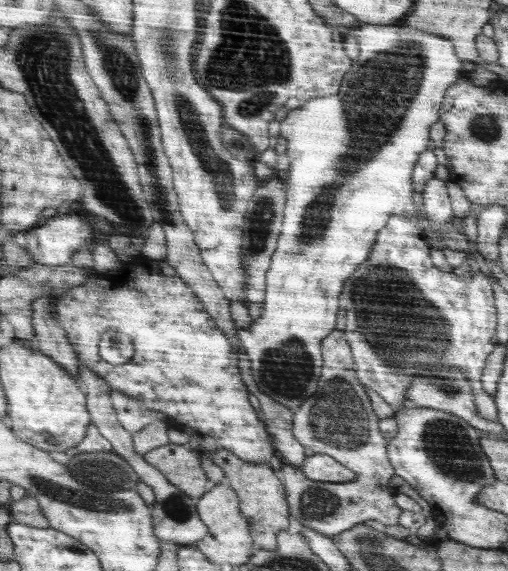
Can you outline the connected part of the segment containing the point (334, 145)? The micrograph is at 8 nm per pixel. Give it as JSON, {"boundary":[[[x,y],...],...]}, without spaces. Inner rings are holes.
{"boundary":[[[404,23],[391,25],[362,24],[355,27],[351,33],[357,38],[360,54],[353,60],[352,69],[344,75],[337,95],[328,98],[311,99],[294,110],[287,111],[280,117],[280,137],[287,141],[286,154],[289,155],[290,168],[286,181],[286,202],[284,205],[284,218],[278,237],[276,250],[273,252],[269,269],[266,273],[266,291],[263,303],[263,313],[259,319],[245,329],[239,329],[240,343],[246,349],[246,355],[251,361],[251,376],[260,387],[260,391],[271,399],[281,402],[285,407],[294,412],[303,402],[316,393],[319,389],[320,374],[323,371],[324,359],[321,346],[323,340],[328,338],[336,330],[337,312],[340,309],[340,296],[344,292],[344,282],[363,261],[367,261],[367,255],[377,239],[377,231],[385,227],[389,215],[417,215],[418,223],[423,229],[423,234],[432,230],[430,221],[424,214],[419,213],[415,204],[413,193],[412,173],[416,167],[420,153],[423,153],[429,145],[431,127],[439,119],[440,107],[444,103],[449,87],[457,81],[463,73],[478,69],[478,65],[470,59],[461,59],[455,50],[455,44],[445,35],[435,35],[429,31],[421,31],[416,27],[409,27]]]}

